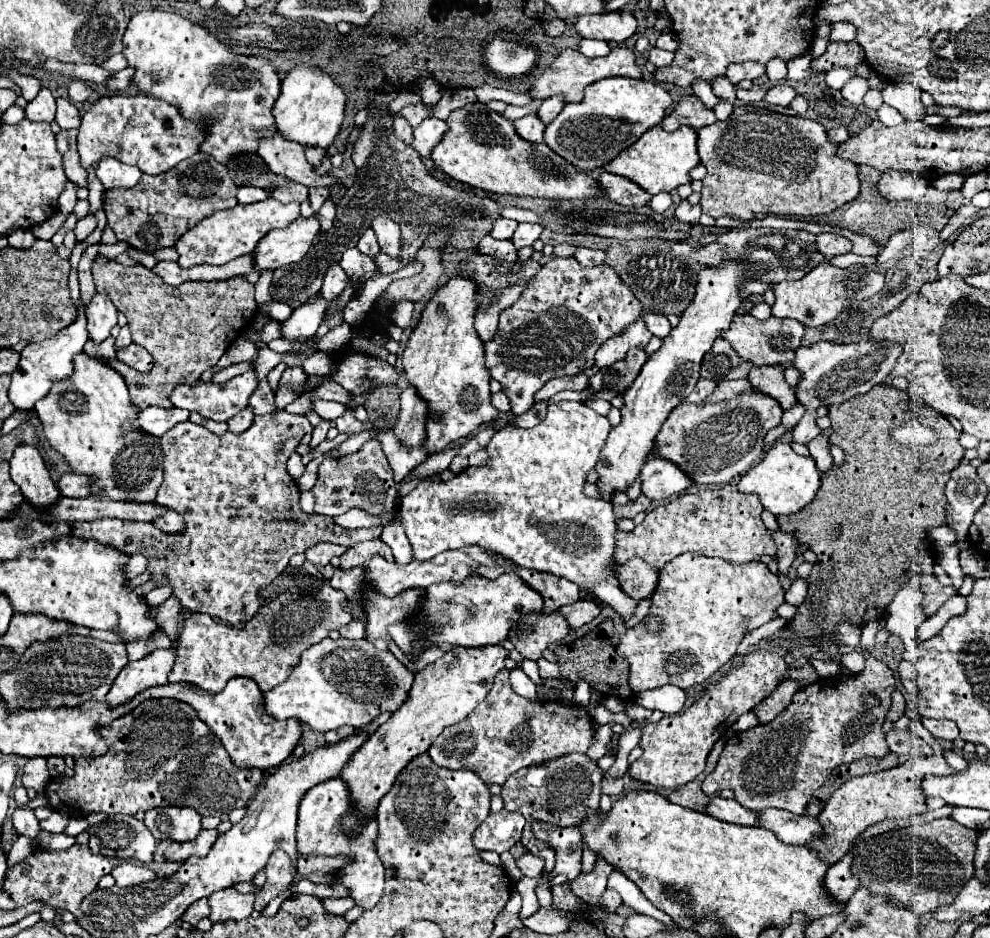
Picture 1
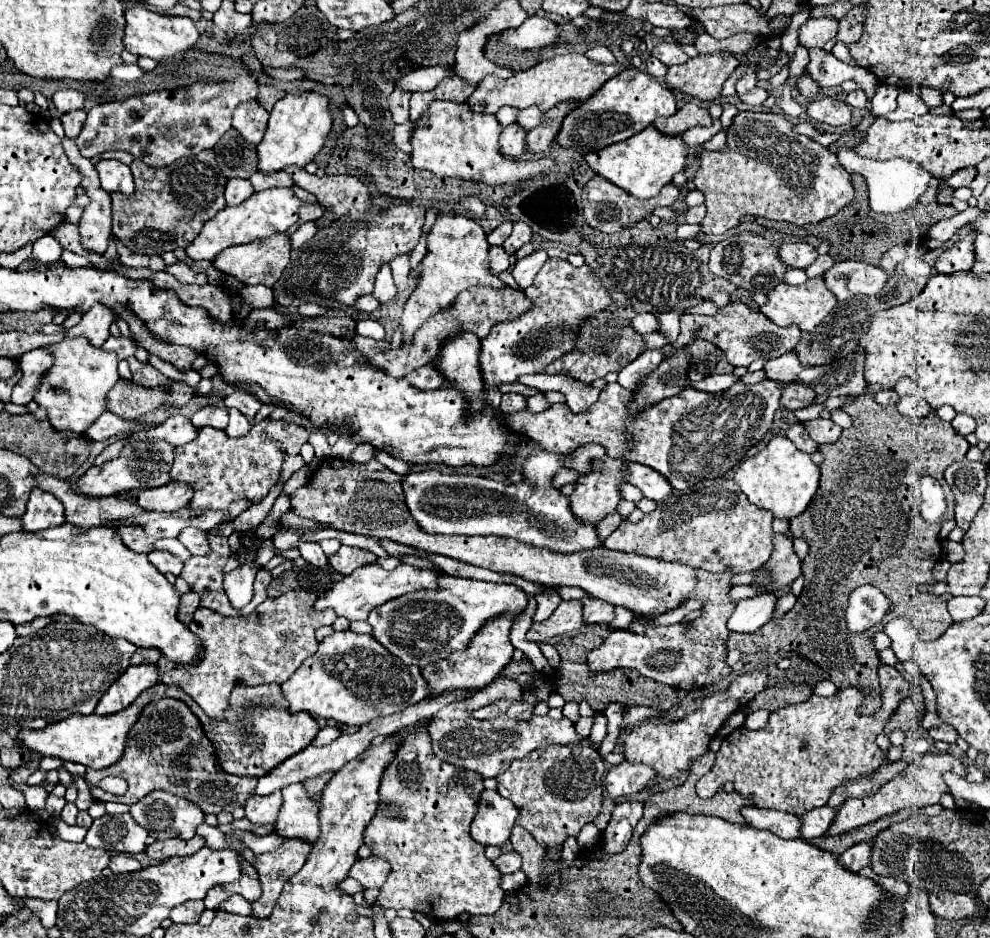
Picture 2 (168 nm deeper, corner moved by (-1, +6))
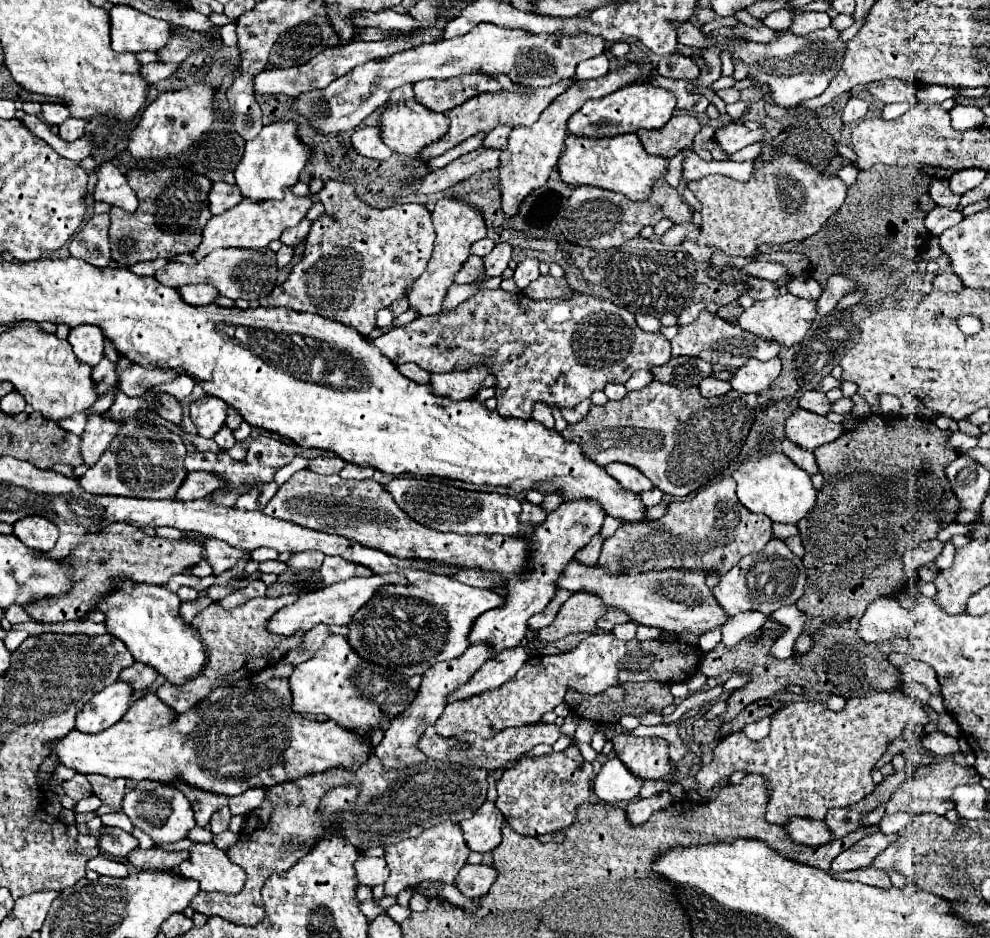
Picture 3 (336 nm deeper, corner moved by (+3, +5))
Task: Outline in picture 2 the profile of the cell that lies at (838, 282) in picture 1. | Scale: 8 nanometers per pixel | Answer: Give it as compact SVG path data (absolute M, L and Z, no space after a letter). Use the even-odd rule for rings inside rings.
M812 277L802 285L788 285L788 283L778 283L770 293L768 293L768 303L760 307L760 311L772 319L776 325L786 327L790 323L796 323L802 331L812 331L836 305L836 297L832 291L826 289L824 277Z

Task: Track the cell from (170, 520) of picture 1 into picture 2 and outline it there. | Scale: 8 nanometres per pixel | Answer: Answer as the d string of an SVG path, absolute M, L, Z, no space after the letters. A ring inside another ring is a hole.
M186 525L180 535L178 535L178 541L192 553L192 555L206 555L210 551L208 547L208 541L206 541L206 533L192 527L192 525Z

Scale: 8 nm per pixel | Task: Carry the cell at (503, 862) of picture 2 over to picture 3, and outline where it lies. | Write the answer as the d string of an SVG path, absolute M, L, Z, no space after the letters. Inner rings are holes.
M466 864L458 872L458 876L454 880L454 886L460 890L462 896L478 898L478 896L482 896L490 890L494 880L496 880L496 872L494 872L492 866L484 866L484 864L470 866L470 864Z

